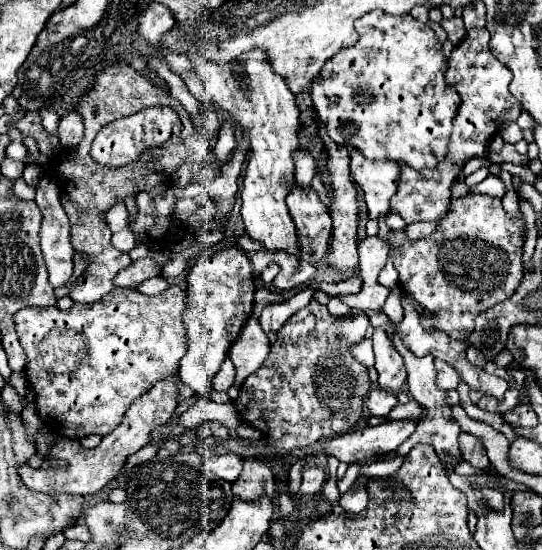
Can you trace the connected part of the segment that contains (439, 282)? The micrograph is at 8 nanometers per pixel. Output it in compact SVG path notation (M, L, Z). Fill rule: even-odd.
M467 194L463 198L457 198L451 202L449 214L441 220L437 226L437 232L433 236L427 236L423 240L409 240L403 232L391 232L385 220L379 222L377 236L391 240L393 248L401 246L403 254L395 258L395 268L399 272L401 288L407 288L407 292L413 294L413 298L419 302L423 310L429 310L433 314L433 322L427 322L427 326L441 326L443 332L447 332L451 338L467 340L467 334L471 332L475 314L491 308L495 302L507 300L515 286L519 286L519 278L523 276L523 220L511 220L503 212L501 198L493 196L481 196L481 194Z

